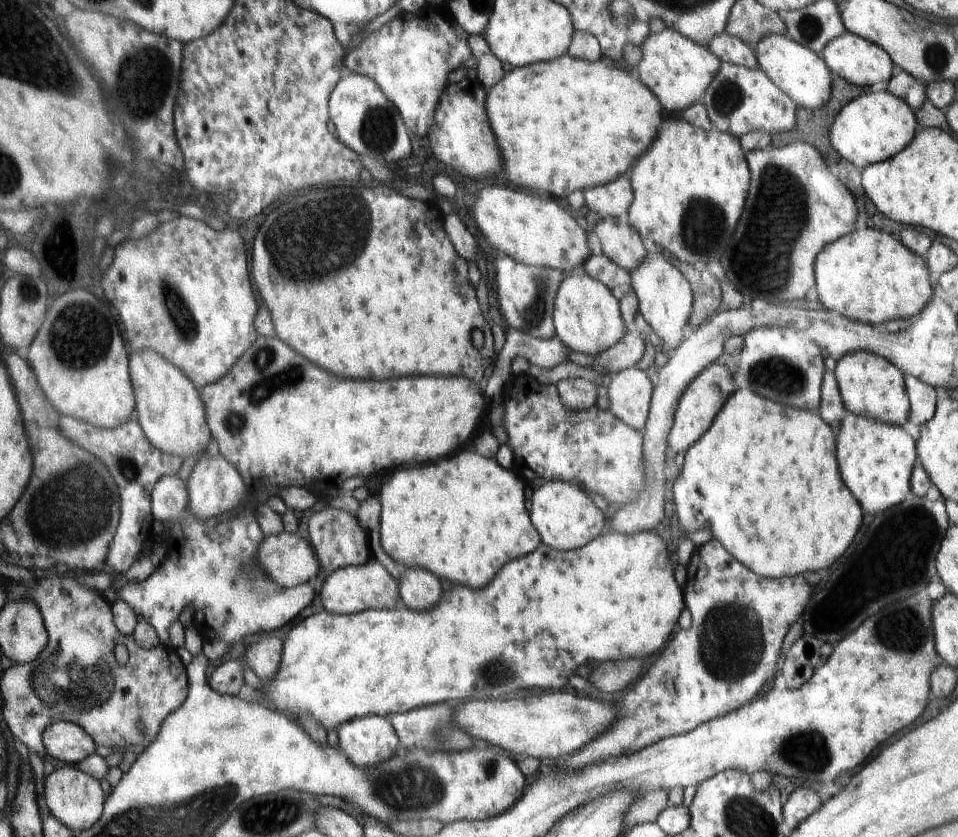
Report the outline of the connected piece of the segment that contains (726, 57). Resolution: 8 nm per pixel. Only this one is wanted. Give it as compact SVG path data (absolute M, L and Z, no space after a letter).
M726 32L712 38L707 48L722 63L732 63L749 69L759 68L755 51L740 38Z

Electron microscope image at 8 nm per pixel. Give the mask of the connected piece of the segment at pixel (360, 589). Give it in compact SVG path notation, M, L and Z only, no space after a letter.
M371 558L366 564L336 569L327 574L321 589L323 607L329 613L356 614L370 609L392 610L398 608L398 586L381 564Z

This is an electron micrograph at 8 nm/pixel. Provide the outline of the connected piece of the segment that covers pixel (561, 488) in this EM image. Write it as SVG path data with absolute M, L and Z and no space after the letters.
M546 481L536 488L528 499L532 502L530 518L541 542L559 551L582 548L607 530L604 513L594 505L592 498L576 485L564 481Z

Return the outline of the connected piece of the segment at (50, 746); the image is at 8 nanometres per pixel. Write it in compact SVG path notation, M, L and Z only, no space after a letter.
M54 721L42 736L46 754L69 765L94 753L94 738L83 727L70 721Z

